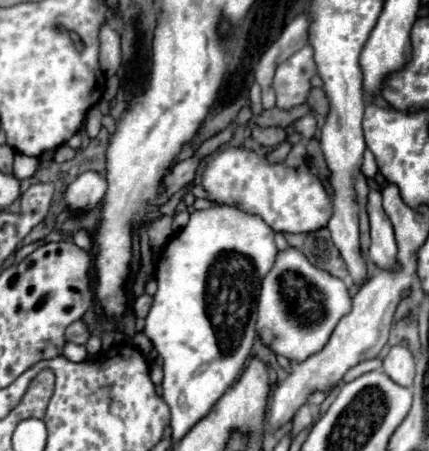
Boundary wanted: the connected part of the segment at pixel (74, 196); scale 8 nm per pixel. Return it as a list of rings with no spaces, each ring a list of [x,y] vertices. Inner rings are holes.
[[[86,171],[74,183],[68,185],[66,207],[76,211],[88,211],[104,197],[106,189],[108,189],[108,181],[102,173]]]

